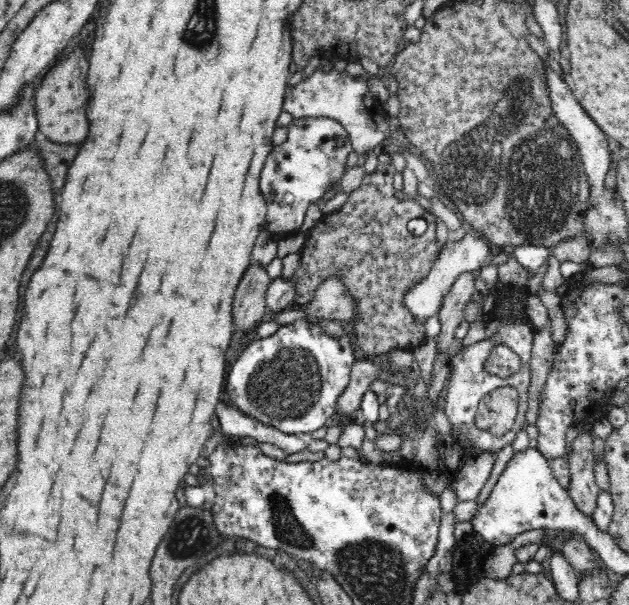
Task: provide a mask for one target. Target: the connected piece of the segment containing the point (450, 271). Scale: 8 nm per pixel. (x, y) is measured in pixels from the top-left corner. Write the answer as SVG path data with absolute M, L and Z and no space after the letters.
M467 233L460 243L446 243L440 259L435 261L430 273L418 285L406 292L404 296L405 306L415 317L417 325L425 325L426 321L433 316L439 316L439 311L445 304L445 297L456 283L458 276L466 272L477 273L482 268L482 264L487 262L493 249L484 237L481 239L474 237L476 237L474 233Z

